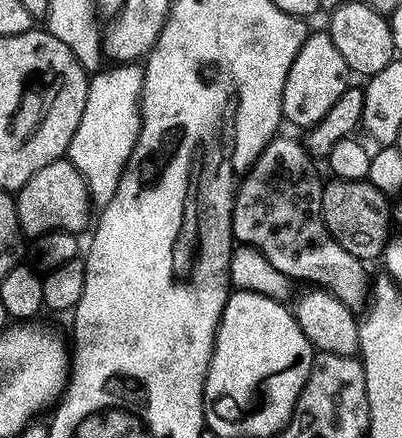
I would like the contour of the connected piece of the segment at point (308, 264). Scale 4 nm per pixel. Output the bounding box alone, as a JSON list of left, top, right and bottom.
[232,134,369,312]

